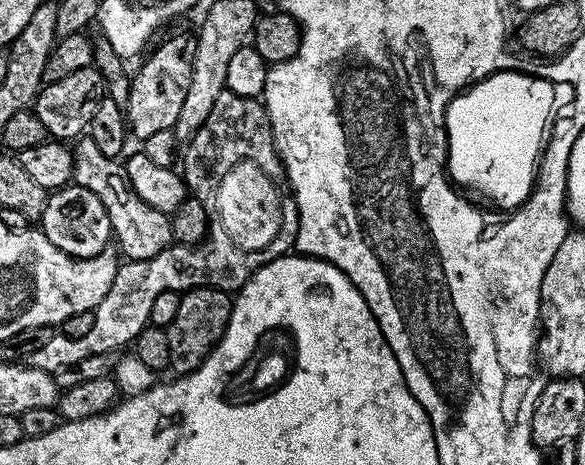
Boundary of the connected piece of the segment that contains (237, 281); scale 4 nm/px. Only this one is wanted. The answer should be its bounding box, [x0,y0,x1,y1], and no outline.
[27,90,300,374]

